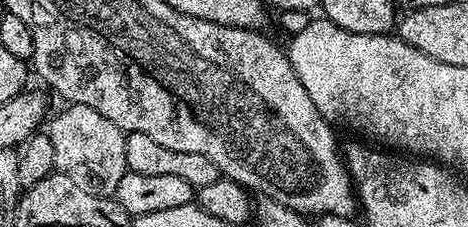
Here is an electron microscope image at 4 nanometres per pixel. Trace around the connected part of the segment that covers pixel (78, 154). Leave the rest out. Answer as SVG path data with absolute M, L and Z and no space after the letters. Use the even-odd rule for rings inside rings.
M67 104L64 110L50 119L49 133L53 140L55 169L68 174L86 190L100 196L114 195L121 176L127 173L125 164L125 140L127 134L113 120L105 120L101 112L85 104Z

